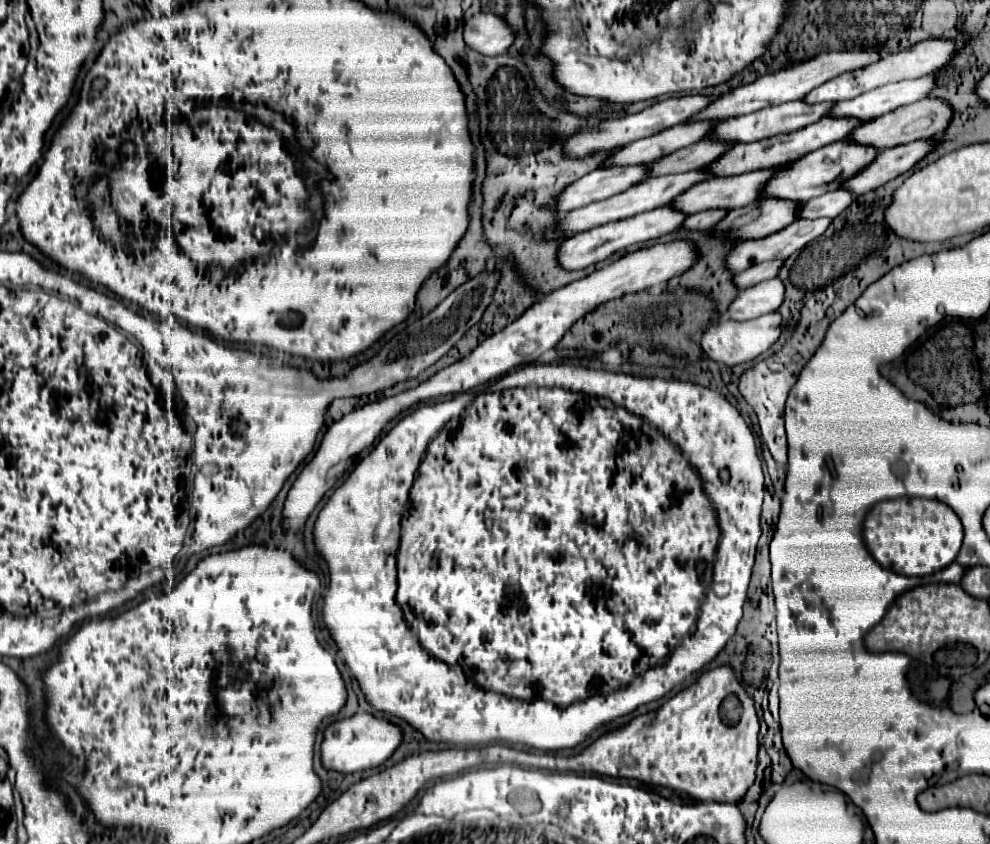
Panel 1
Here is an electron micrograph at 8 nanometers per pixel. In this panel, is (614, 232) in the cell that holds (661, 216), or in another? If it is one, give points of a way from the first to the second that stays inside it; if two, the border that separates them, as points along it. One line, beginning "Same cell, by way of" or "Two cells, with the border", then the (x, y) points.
Same cell, by way of (619, 230)

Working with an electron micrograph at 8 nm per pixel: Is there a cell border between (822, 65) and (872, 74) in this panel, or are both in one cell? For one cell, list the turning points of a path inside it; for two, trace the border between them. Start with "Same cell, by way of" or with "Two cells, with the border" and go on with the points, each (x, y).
Two cells, with the border (812, 91), (826, 83), (826, 81), (842, 75), (842, 73), (855, 71), (866, 65), (881, 61), (884, 53)

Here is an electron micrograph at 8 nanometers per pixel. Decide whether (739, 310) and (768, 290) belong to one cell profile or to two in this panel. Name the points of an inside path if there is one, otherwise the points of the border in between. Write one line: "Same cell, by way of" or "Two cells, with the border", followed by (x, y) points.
Same cell, by way of (750, 295)

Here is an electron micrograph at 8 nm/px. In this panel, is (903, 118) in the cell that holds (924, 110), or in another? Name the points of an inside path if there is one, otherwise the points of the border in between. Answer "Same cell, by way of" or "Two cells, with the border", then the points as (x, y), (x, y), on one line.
Same cell, by way of (913, 116)

